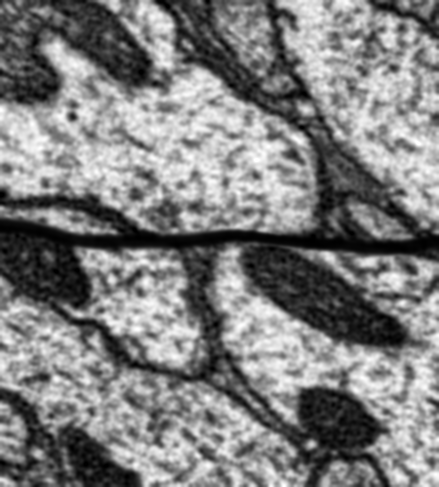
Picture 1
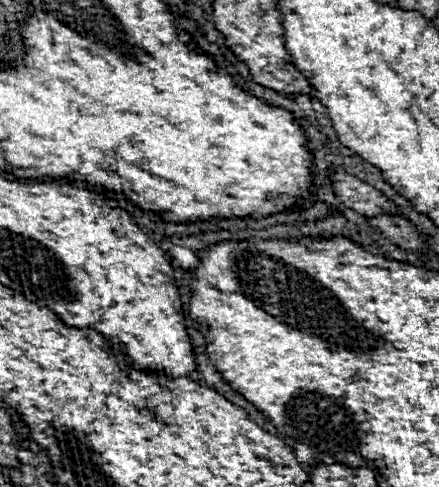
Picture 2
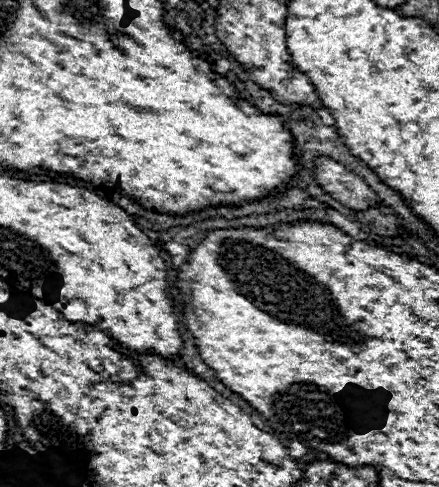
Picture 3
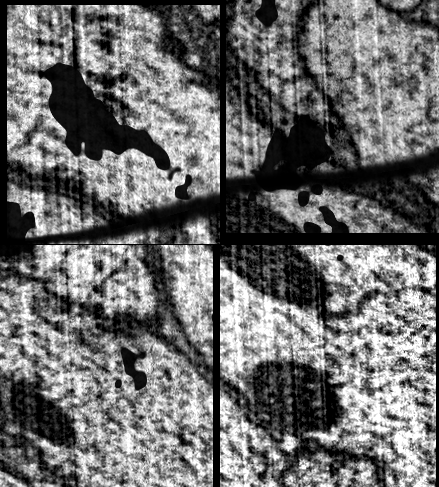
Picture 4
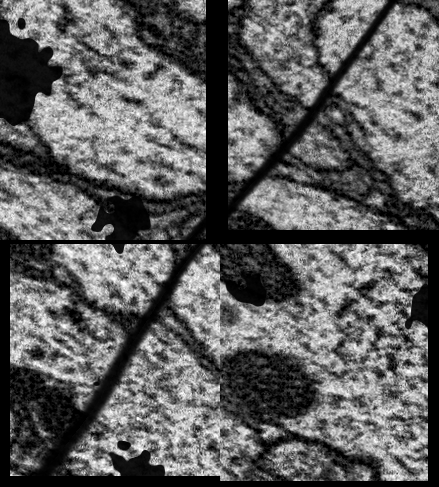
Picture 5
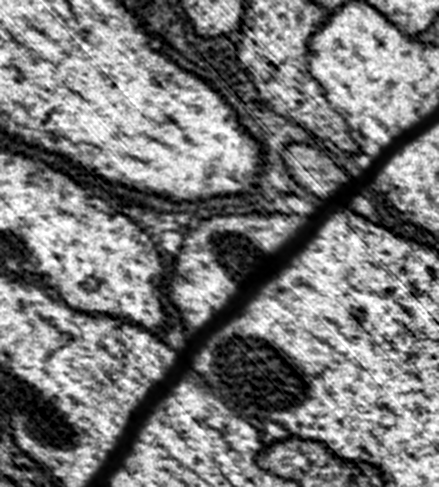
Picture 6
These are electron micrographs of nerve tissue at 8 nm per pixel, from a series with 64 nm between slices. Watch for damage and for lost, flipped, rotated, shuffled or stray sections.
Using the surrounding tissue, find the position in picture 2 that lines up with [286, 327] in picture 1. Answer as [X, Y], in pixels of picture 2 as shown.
[285, 342]

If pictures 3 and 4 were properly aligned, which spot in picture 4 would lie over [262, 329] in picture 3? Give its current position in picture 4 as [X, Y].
[255, 307]

